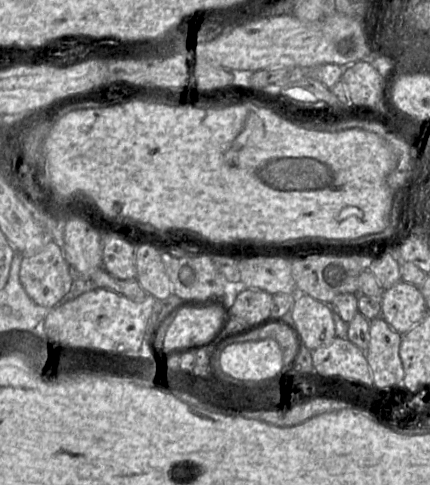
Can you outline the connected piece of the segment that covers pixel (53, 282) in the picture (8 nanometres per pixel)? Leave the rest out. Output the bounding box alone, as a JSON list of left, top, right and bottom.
[19,240,75,309]

